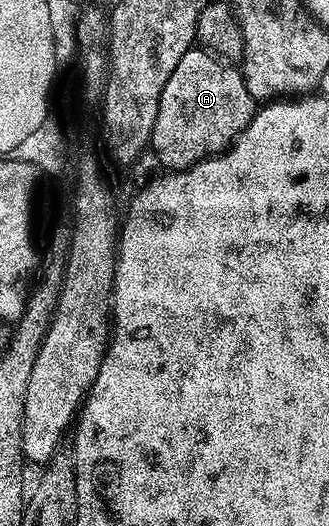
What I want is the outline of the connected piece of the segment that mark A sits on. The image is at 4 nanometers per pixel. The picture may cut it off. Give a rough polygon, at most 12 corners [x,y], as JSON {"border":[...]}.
{"border":[[190,48],[149,150],[170,171],[221,155],[252,121],[241,70]]}

